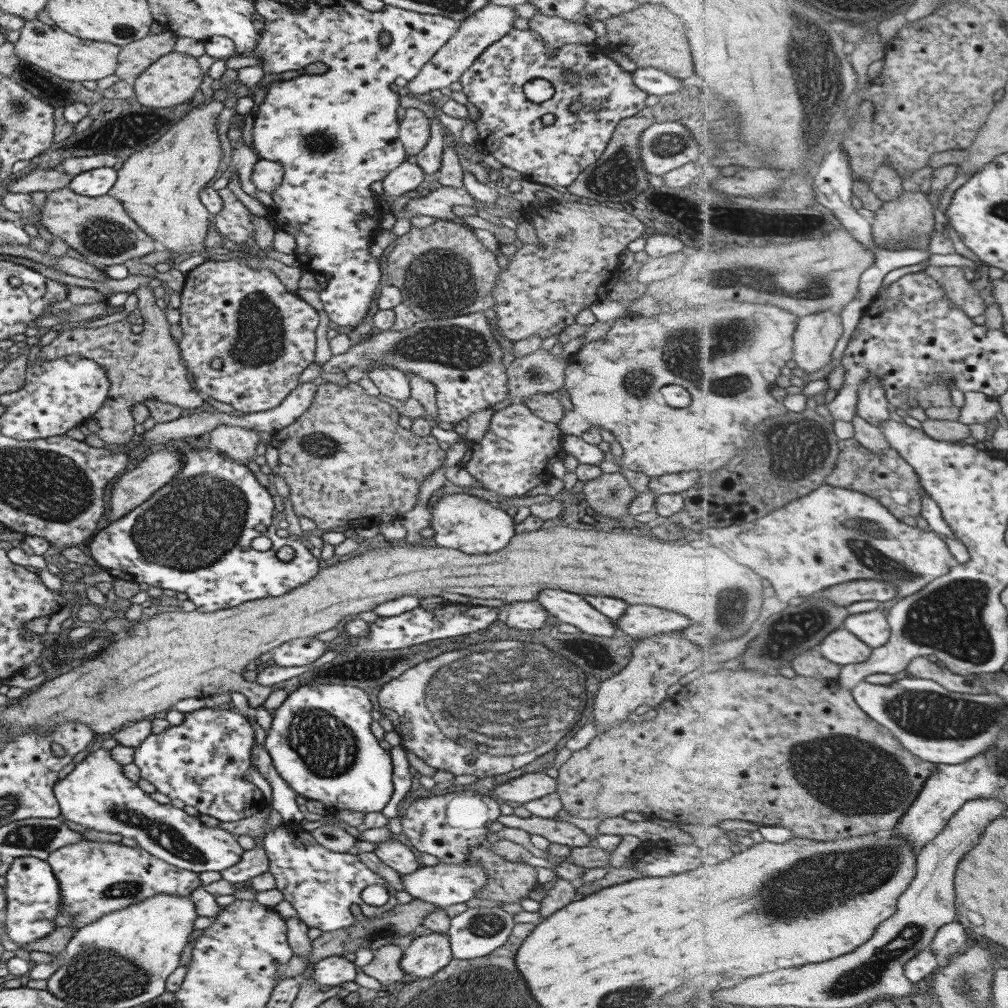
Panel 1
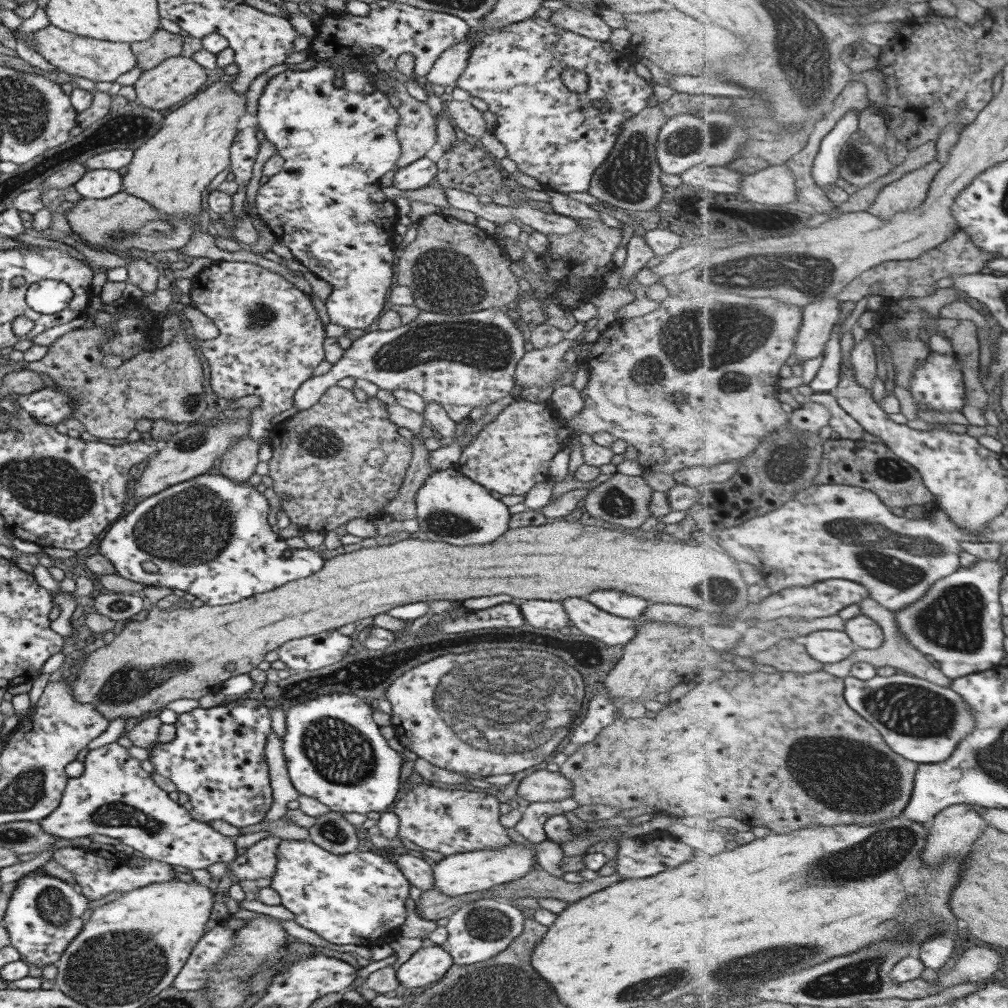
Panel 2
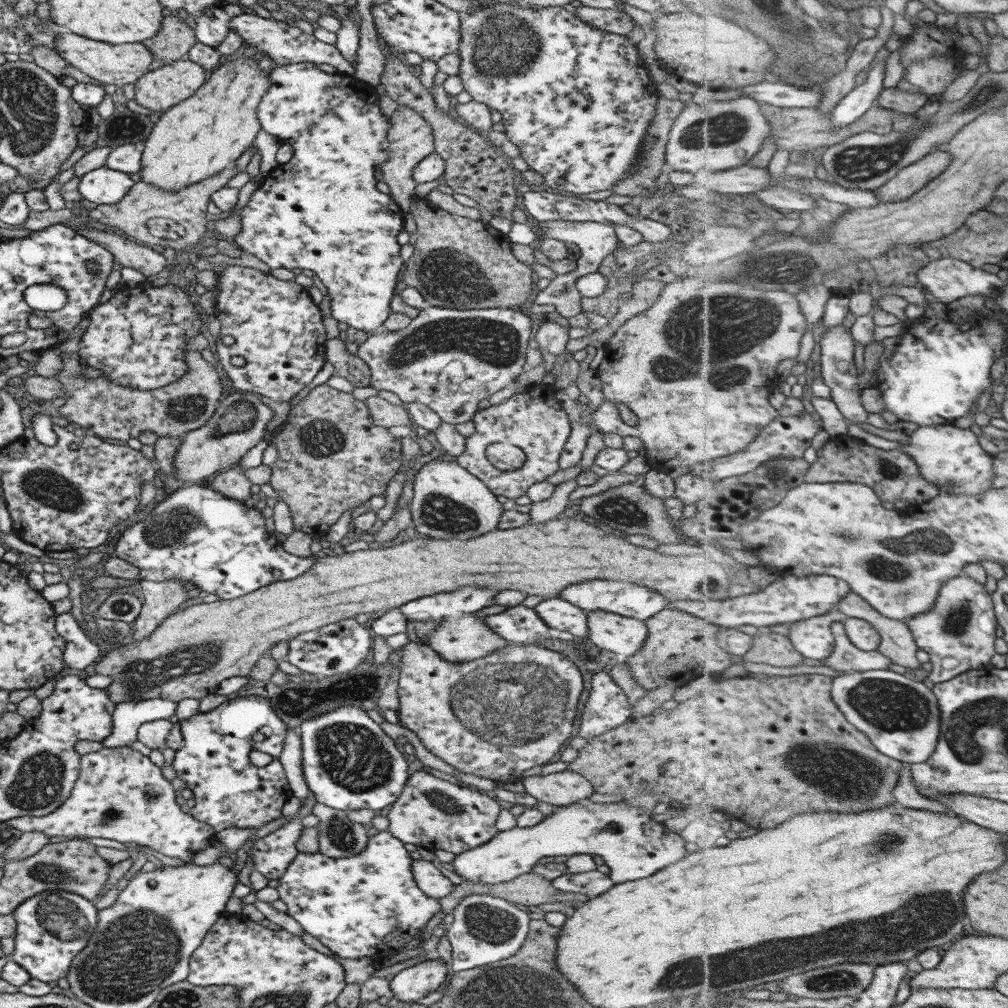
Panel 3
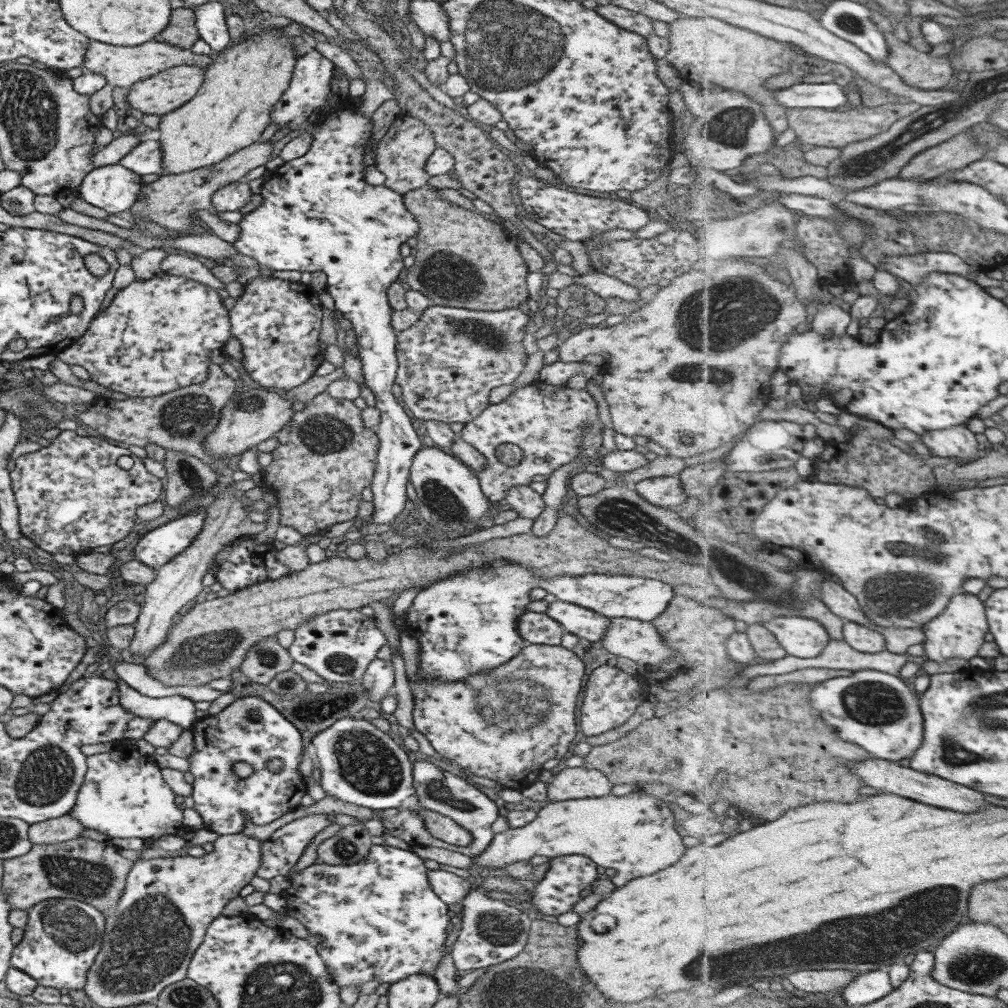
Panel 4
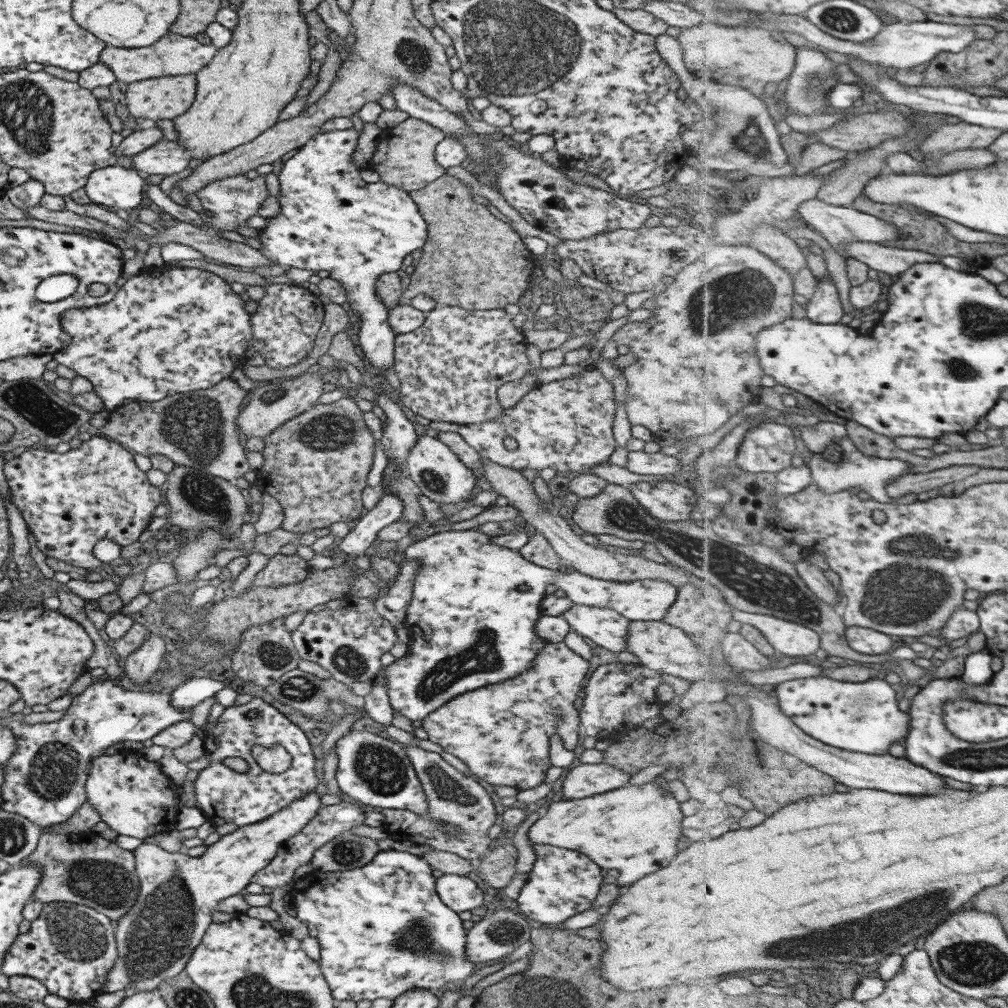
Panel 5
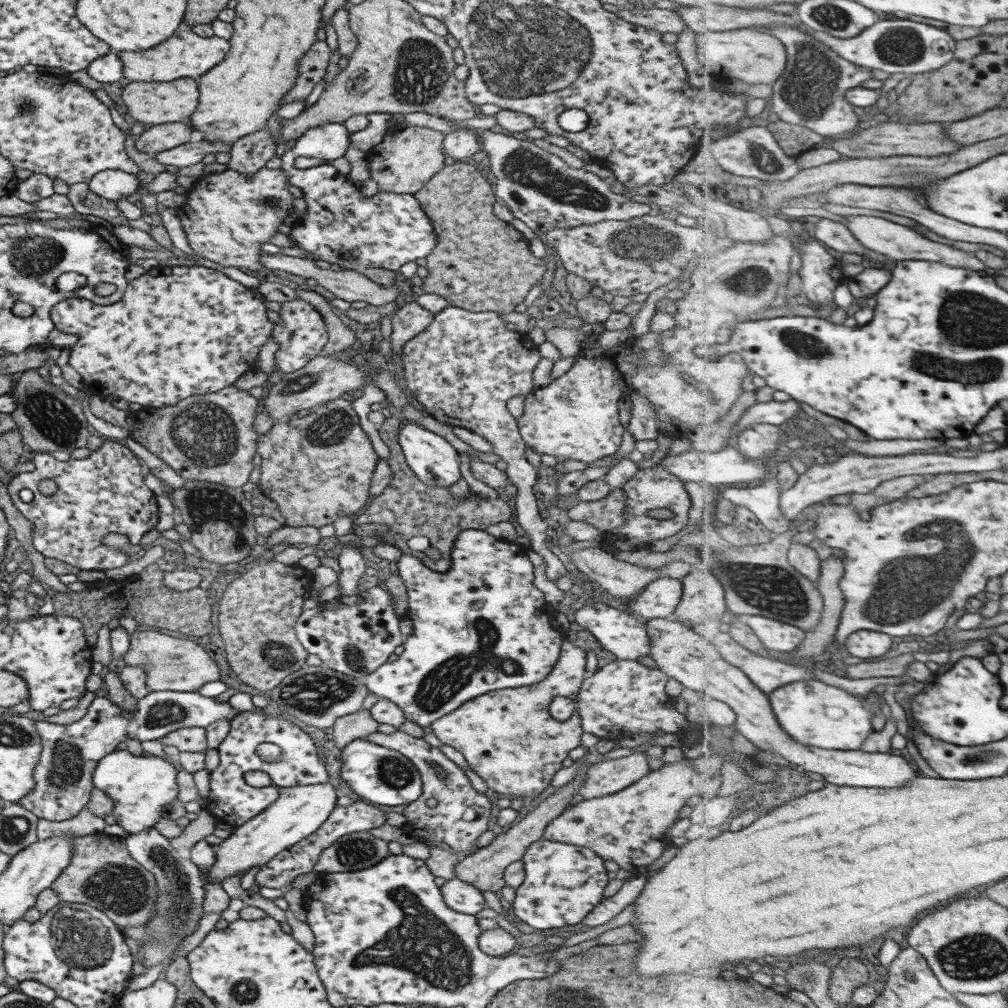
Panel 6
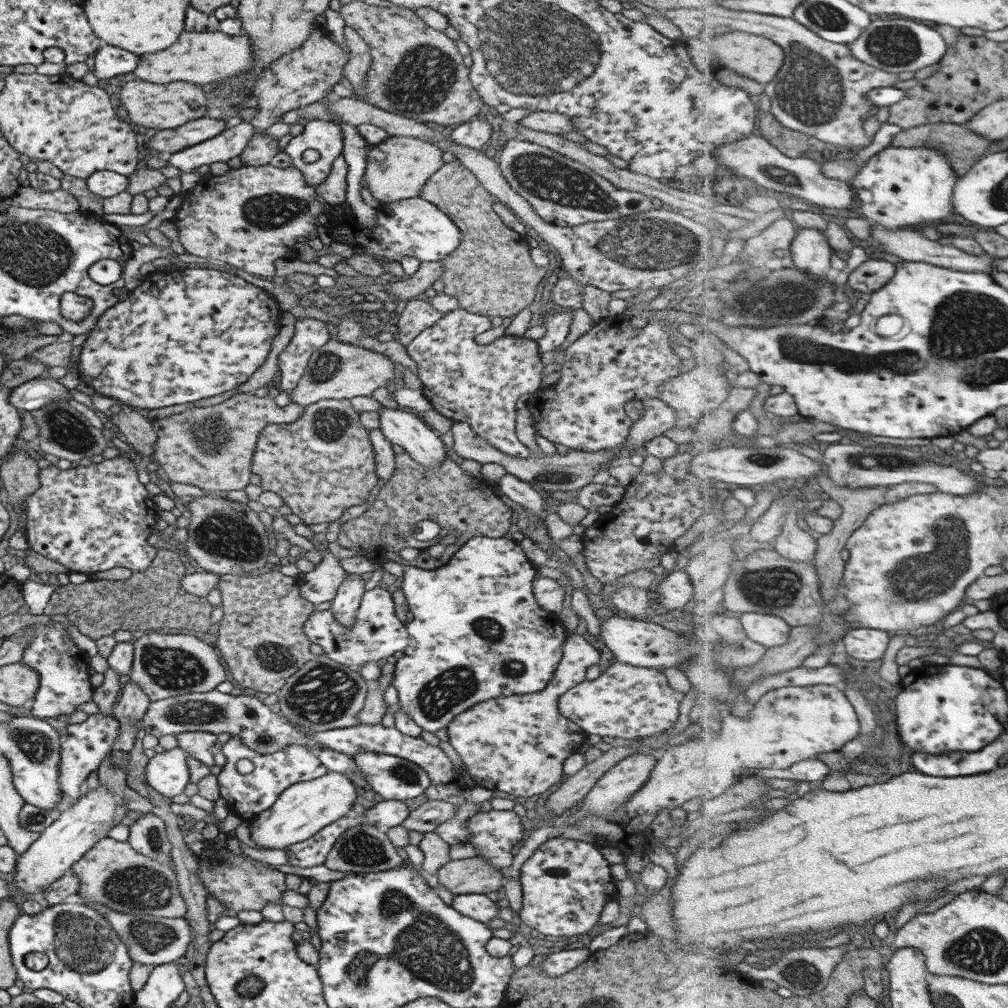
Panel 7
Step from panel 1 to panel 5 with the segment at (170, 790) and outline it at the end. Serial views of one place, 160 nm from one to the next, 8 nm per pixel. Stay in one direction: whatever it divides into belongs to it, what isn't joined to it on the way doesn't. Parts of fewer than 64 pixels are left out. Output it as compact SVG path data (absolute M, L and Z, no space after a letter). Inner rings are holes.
M253 698L248 704L225 708L218 717L218 723L214 726L211 735L202 739L206 754L212 762L208 764L208 768L199 772L194 783L196 800L207 822L215 827L226 823L246 827L270 818L294 800L314 792L321 780L316 777L316 760L311 744L306 734L282 712L260 698ZM250 711L256 711L259 718L251 719ZM275 744L286 748L292 758L291 768L282 775L265 772L258 767L256 760L251 756L252 748L255 746L272 748ZM230 757L245 760L249 766L248 772L240 774L222 764L223 759Z

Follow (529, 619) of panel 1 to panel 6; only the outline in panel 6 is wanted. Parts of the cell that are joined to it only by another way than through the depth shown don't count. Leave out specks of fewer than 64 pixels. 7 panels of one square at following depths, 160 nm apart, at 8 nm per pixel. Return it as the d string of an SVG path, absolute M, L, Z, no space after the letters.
M590 597L583 608L575 610L574 620L575 624L583 626L584 630L588 630L595 635L596 640L620 660L636 660L640 656L651 656L645 624L638 619L634 619L632 615L625 611L606 605L598 598Z

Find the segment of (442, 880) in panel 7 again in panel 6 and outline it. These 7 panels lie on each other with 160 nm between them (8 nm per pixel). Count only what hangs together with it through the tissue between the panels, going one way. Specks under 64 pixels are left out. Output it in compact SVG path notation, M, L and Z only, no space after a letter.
M586 774L584 776L576 776L572 782L568 782L562 787L562 789L558 788L556 793L553 793L543 801L539 802L537 806L530 807L529 813L520 820L516 826L512 826L512 828L509 828L504 834L496 836L494 841L492 841L491 844L488 844L488 846L478 848L476 852L463 856L456 865L455 877L475 886L482 892L494 892L499 894L501 888L505 886L505 880L503 877L505 868L509 864L512 864L512 862L522 859L530 844L543 839L546 826L552 822L553 818L560 816L560 814L569 807L568 804L570 804L570 802L574 801L578 789L583 783L584 777L586 777Z

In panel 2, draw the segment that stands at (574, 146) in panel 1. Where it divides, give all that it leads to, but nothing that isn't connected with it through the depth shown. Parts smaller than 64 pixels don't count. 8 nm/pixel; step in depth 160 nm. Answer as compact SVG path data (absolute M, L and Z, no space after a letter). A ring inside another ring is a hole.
M530 17L522 22L515 22L502 28L491 28L491 26L483 26L481 30L468 35L468 40L471 42L472 50L469 59L467 60L466 68L464 72L459 76L455 82L455 86L462 88L469 92L472 97L480 98L488 105L488 110L496 114L496 120L498 124L492 129L494 136L504 145L507 152L507 157L510 160L516 162L518 170L528 176L532 176L538 180L540 184L543 184L546 188L550 188L552 191L559 193L569 192L587 192L587 188L590 184L592 173L605 162L606 157L610 154L619 132L621 131L621 124L625 120L628 120L631 116L637 115L641 110L644 110L649 105L650 96L652 96L652 85L646 81L643 77L640 77L636 71L632 72L630 66L618 66L618 60L626 60L626 64L631 63L632 58L627 52L620 53L612 49L612 45L608 41L594 40L581 34L574 34L569 30L558 28L550 22L549 19ZM570 70L577 72L579 75L586 76L588 78L588 85L586 92L572 92L562 82L561 72ZM592 100L604 100L610 104L610 109L602 111L594 107L590 101Z

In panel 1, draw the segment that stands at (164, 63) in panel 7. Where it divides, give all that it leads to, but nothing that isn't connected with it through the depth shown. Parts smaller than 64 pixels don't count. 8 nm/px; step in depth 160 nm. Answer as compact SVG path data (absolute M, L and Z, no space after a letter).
M38 20L24 23L19 31L20 35L18 41L13 44L13 51L24 63L35 64L54 76L64 80L74 80L74 82L98 81L110 74L115 74L121 49L118 45L81 39L56 25L50 26Z

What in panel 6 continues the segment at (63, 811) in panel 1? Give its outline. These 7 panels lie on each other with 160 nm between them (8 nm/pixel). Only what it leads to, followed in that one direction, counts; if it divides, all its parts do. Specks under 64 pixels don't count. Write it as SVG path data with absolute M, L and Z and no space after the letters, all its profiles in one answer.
M127 750L104 756L93 773L93 786L114 801L112 814L116 824L129 835L152 829L160 818L166 817L164 806L178 796L176 766L156 756L133 756Z

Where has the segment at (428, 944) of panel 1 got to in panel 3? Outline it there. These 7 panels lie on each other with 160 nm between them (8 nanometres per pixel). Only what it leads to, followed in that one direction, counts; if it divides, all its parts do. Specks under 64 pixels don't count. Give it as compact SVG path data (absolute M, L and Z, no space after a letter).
M433 956L398 972L389 985L393 996L403 1005L405 1002L420 1000L430 992L438 990L447 974L448 968L444 961Z

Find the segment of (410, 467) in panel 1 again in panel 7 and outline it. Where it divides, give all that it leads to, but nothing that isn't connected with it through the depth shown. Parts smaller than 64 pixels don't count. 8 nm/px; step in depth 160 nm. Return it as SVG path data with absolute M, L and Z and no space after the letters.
M328 399L319 400L314 404L309 404L303 407L303 413L298 420L291 422L290 424L270 424L260 431L257 445L254 451L251 472L258 474L262 482L262 491L270 491L276 493L282 497L284 503L288 508L291 508L292 512L300 518L301 522L307 525L311 524L324 524L324 522L334 522L339 520L340 516L344 514L350 506L356 506L366 502L370 496L372 489L378 484L378 476L375 469L375 452L371 440L369 439L369 431L365 426L362 426L360 422L360 412L358 412L352 405L349 399Z

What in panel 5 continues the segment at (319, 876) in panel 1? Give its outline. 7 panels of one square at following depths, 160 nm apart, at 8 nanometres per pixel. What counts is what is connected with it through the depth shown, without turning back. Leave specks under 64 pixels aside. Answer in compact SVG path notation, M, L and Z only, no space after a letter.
M390 849L388 851L378 851L376 853L376 856L368 862L368 864L365 864L364 866L361 866L360 868L353 868L352 870L343 870L343 871L336 871L336 872L326 872L321 871L320 869L312 870L307 876L302 877L301 879L295 880L290 885L290 894L292 894L292 897L289 898L289 902L293 904L293 907L295 908L296 914L295 916L297 919L302 922L302 924L306 925L306 928L309 930L309 935L313 936L314 938L318 939L318 942L320 943L321 948L321 959L319 960L320 963L320 969L322 972L322 976L326 979L326 982L329 984L332 996L335 998L336 1002L339 1002L341 1000L355 1000L356 1002L358 1000L376 1000L379 998L387 998L393 1001L397 996L400 996L402 993L405 993L406 991L412 990L414 987L428 989L434 992L436 996L439 996L441 993L443 993L444 989L450 988L450 987L456 987L462 985L464 980L466 978L469 978L474 972L477 972L476 970L476 964L475 962L472 962L471 960L467 959L467 956L465 955L465 944L466 944L466 935L467 931L462 927L462 922L464 920L460 919L458 917L458 913L454 912L451 908L448 908L442 901L441 898L438 896L437 890L435 889L435 882L436 877L434 877L434 874L432 873L433 868L429 865L428 862L425 861L422 857L419 857L418 855L411 854L410 852L405 851L397 851L396 849Z

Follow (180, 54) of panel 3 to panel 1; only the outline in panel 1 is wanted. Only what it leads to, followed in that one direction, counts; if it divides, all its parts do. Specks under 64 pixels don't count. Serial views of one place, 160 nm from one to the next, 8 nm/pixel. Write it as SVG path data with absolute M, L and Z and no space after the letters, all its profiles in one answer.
M168 30L148 34L140 40L121 47L115 74L120 81L131 83L155 60L174 51L176 35Z

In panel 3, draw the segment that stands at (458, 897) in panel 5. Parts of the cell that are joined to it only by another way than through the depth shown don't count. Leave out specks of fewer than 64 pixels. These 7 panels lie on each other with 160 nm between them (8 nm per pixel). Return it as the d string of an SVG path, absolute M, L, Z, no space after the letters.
M423 859L411 862L413 877L424 894L432 898L444 898L452 892L454 884L434 865Z

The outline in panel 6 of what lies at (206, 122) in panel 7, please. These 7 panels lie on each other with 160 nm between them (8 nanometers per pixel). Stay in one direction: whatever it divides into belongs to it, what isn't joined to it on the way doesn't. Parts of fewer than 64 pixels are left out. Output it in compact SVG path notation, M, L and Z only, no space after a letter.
M185 121L152 125L135 140L136 150L152 155L190 143L194 130L195 128Z

